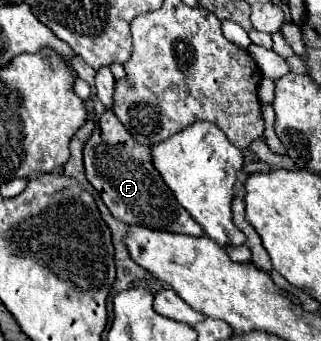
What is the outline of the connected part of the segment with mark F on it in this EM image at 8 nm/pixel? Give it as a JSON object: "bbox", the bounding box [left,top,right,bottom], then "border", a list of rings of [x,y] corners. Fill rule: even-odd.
{"bbox":[84,112,204,236],"border":[[[104,112],[98,130],[94,130],[84,144],[84,166],[88,182],[100,192],[100,198],[112,216],[120,222],[128,226],[146,226],[152,230],[180,232],[190,236],[204,234],[198,222],[176,202],[176,198],[172,198],[168,186],[164,186],[164,180],[152,162],[150,148],[138,144],[114,114]]]}

